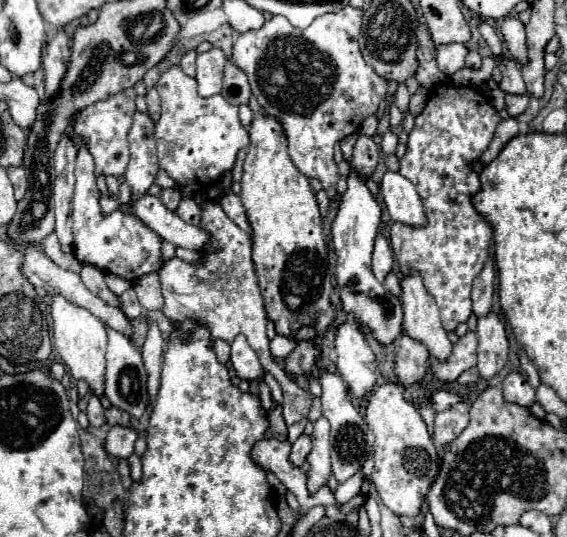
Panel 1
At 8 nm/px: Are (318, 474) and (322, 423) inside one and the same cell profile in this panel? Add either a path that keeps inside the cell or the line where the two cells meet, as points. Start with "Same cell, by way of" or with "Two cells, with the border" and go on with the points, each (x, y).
Same cell, by way of (322, 449)

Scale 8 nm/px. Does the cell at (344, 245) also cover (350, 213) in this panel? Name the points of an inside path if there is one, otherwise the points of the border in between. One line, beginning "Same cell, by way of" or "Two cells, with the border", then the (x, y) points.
Same cell, by way of (339, 240)

